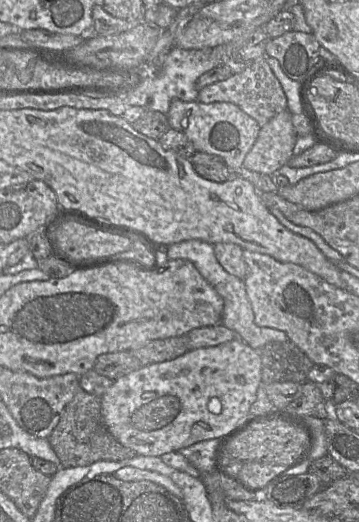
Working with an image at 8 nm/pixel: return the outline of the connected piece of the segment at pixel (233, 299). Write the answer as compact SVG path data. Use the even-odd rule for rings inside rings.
M191 239L179 243L174 243L168 247L168 258L170 260L185 259L191 261L204 279L216 290L224 301L224 309L221 323L233 330L247 345L255 350L260 350L263 346L271 342L286 342L288 339L285 332L269 328L259 327L254 322L254 311L246 293L244 281L229 274L221 266L215 257L214 244L206 241Z

